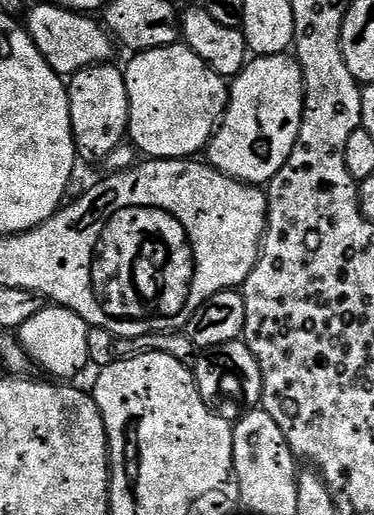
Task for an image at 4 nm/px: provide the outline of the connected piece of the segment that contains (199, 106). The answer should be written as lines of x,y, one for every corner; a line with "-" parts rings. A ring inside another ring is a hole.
186,44
163,46
153,50
133,53
128,66
123,67
126,92
130,104
128,117
128,138
141,155
149,159
183,158
191,159
205,149
216,133
224,110
228,107
229,83
218,72
214,72

